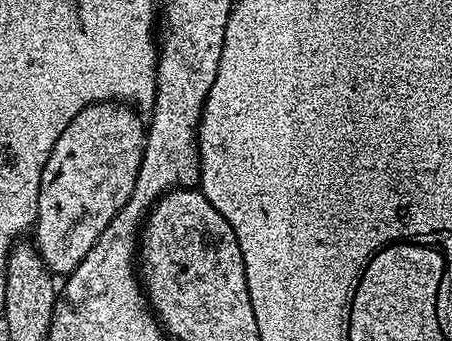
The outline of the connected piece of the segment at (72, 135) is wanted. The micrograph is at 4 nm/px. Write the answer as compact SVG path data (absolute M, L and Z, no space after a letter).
M117 100L98 101L94 105L85 105L58 135L58 141L54 143L42 171L34 226L36 232L34 247L40 252L40 258L53 274L70 274L74 271L74 267L78 267L78 263L82 263L82 259L86 259L86 251L94 247L98 235L106 231L110 219L118 215L118 211L134 191L146 136L145 124L140 123L138 116L140 115L135 108Z

